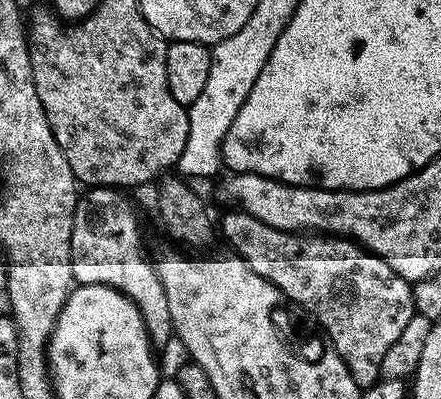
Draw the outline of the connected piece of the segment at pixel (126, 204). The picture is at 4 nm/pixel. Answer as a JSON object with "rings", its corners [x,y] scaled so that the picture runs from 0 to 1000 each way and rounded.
{"rings":[[[247,466],[200,474],[166,541],[161,659],[181,717],[245,717],[270,727],[320,782],[345,870],[379,867],[397,847],[392,792],[383,792],[383,742],[356,692],[345,649],[324,629],[324,576],[286,484]]]}

